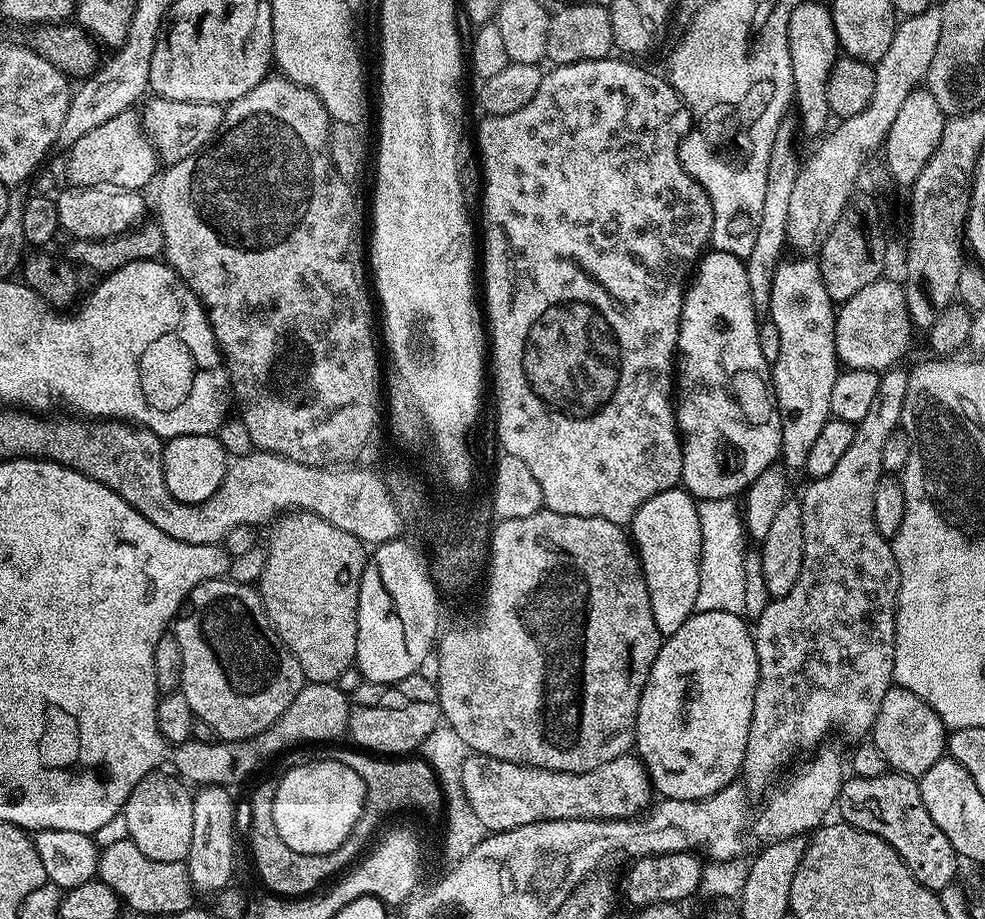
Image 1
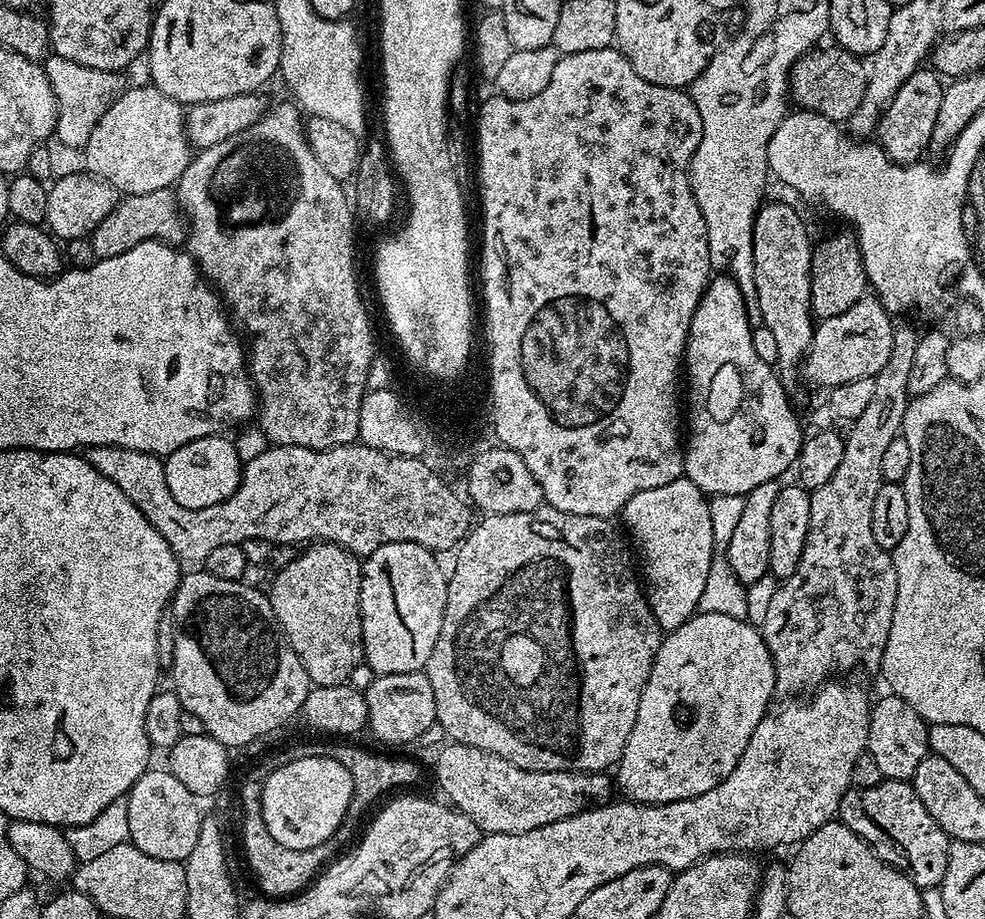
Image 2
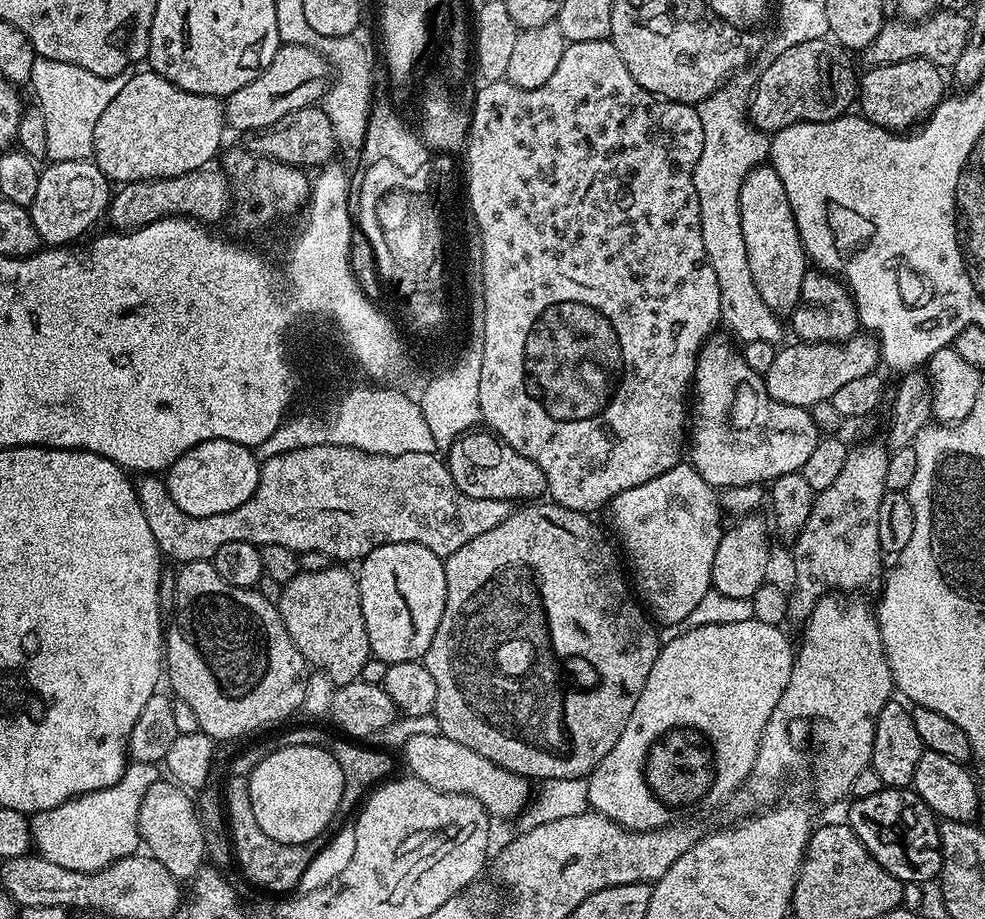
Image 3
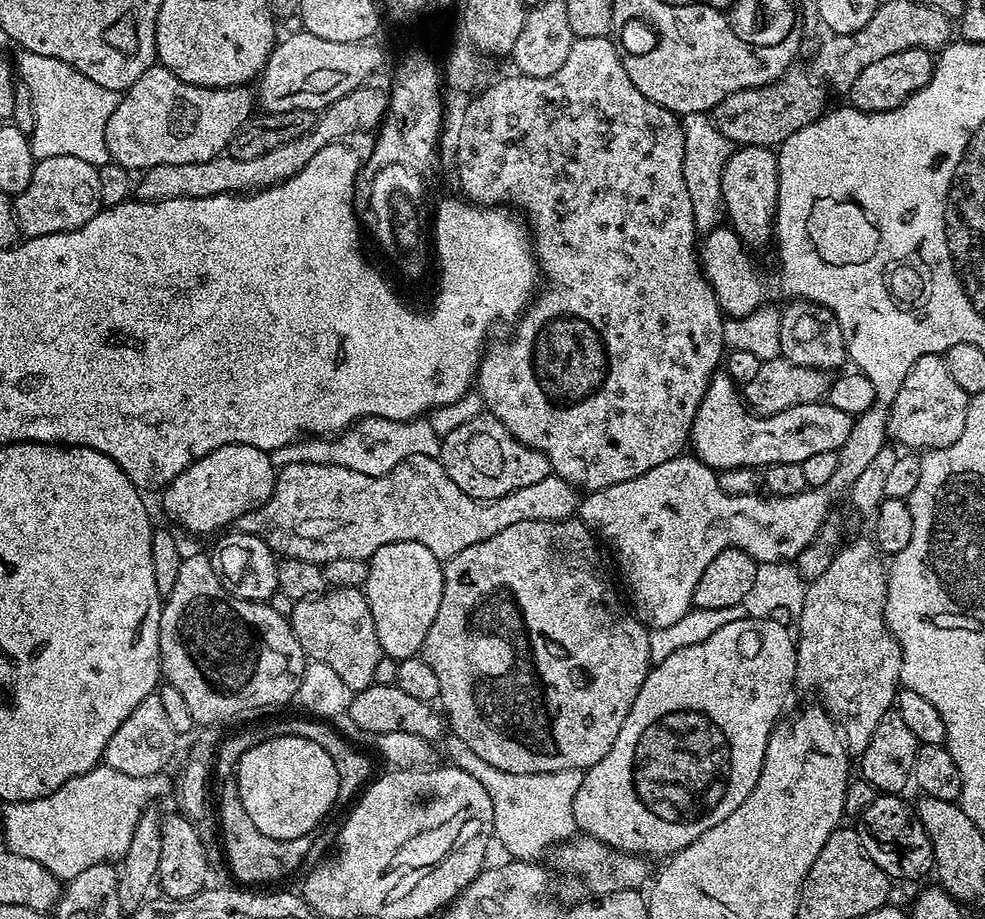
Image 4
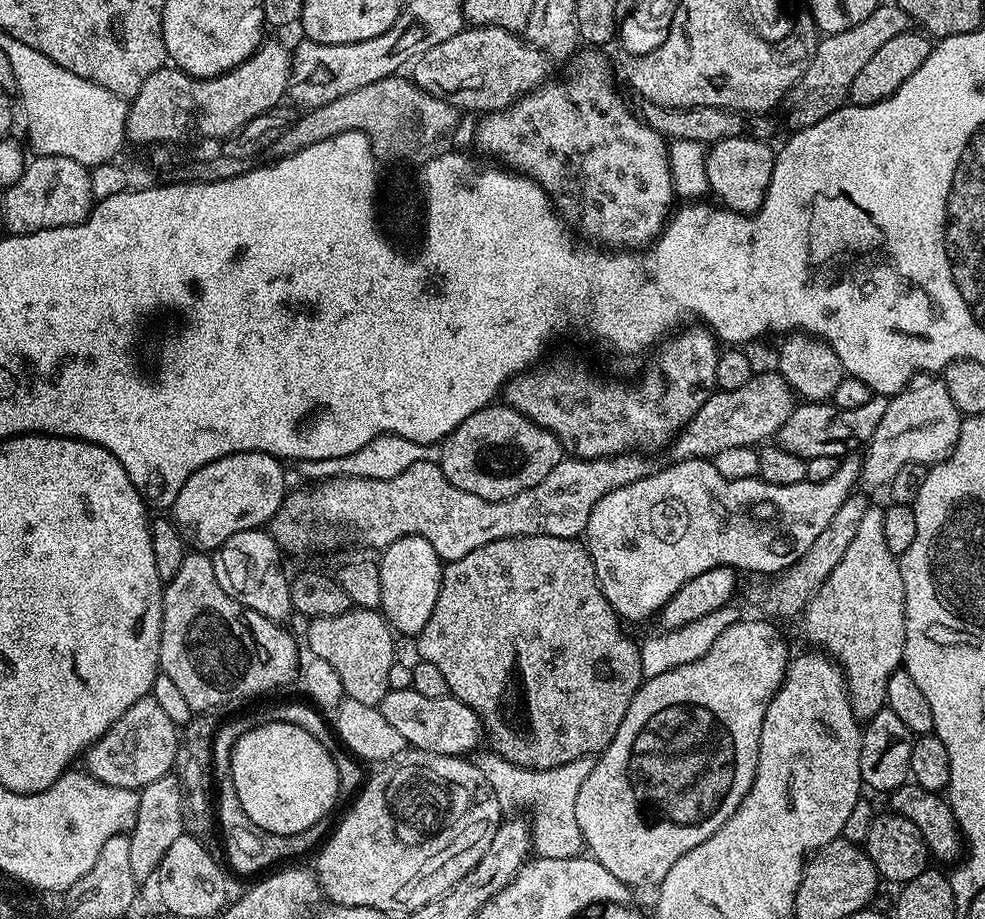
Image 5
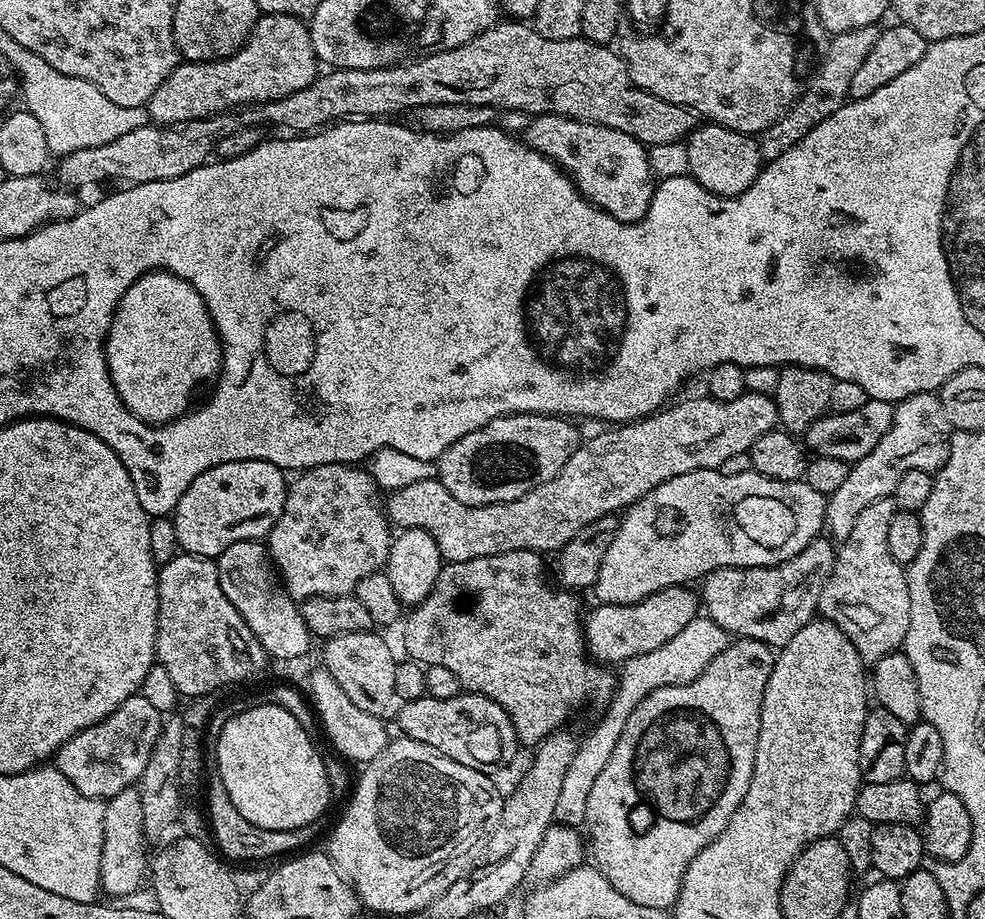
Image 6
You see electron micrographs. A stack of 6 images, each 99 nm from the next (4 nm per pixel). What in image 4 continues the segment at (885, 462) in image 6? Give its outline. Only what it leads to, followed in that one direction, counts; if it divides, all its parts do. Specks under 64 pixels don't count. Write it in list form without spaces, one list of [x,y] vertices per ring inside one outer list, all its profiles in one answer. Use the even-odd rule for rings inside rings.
[[[935,352],[926,354],[918,358],[918,362],[914,362],[898,394],[892,398],[892,407],[888,410],[887,435],[891,439],[893,436],[897,445],[905,444],[908,447],[905,449],[908,450],[931,450],[950,446],[958,442],[958,437],[962,435],[962,426],[966,426],[969,399],[962,386],[954,382],[943,355]]]

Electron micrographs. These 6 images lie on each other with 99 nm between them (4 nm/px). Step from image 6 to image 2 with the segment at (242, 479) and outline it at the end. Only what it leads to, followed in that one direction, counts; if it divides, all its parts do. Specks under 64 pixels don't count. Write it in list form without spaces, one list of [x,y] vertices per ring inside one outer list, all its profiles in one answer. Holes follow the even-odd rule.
[[[227,435],[203,436],[197,440],[186,442],[186,446],[178,446],[164,460],[166,470],[166,486],[170,486],[170,494],[174,494],[174,502],[178,506],[186,506],[190,510],[202,510],[206,506],[218,506],[240,485],[242,465],[238,458],[238,450]]]

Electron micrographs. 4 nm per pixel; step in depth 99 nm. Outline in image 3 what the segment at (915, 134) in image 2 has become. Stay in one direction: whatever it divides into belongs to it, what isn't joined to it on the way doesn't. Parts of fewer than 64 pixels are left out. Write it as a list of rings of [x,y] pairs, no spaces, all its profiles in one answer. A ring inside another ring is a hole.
[[[903,60],[877,68],[869,67],[867,71],[858,80],[859,115],[891,132],[904,134],[915,129],[945,99],[945,73],[928,60]]]

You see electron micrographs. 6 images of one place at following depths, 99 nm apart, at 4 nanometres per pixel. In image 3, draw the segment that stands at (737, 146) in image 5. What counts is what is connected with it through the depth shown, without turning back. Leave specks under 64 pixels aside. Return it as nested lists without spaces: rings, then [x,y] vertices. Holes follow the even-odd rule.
[[[771,163],[759,164],[750,170],[750,174],[746,174],[738,206],[754,286],[758,286],[762,302],[766,302],[772,312],[790,314],[802,294],[802,278],[810,271],[810,261],[804,254],[802,238],[794,222],[794,210],[790,210],[790,198],[786,198],[786,186],[782,186],[782,178],[778,178]]]

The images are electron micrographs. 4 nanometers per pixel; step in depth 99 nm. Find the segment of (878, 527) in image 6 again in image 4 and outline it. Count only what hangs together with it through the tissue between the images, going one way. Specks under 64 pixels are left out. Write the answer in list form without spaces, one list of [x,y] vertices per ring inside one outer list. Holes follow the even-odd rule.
[[[871,539],[856,540],[849,548],[848,545],[841,547],[827,570],[807,585],[805,601],[798,615],[800,636],[798,632],[795,637],[796,684],[817,692],[819,703],[828,715],[842,722],[844,742],[852,754],[863,754],[866,746],[870,746],[874,729],[887,712],[893,711],[896,693],[901,687],[902,653],[884,617],[887,589],[886,564],[875,543]]]

